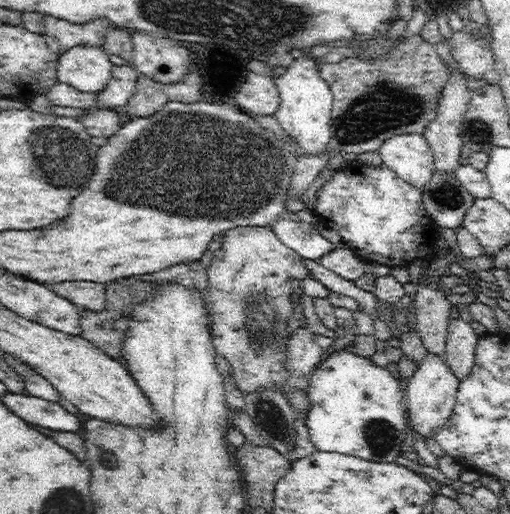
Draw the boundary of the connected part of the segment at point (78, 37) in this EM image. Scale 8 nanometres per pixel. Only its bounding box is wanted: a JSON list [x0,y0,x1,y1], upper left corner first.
[45,16,108,54]

